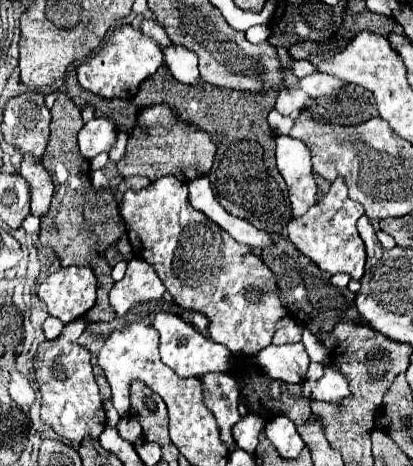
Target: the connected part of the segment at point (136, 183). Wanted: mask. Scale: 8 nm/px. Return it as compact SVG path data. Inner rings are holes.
M127 177L127 179L123 179L121 181L121 185L119 185L119 189L117 189L117 193L115 193L115 199L117 199L117 203L121 201L121 197L123 197L123 193L127 191L127 189L143 189L143 187L147 187L151 181L147 179L147 177Z

